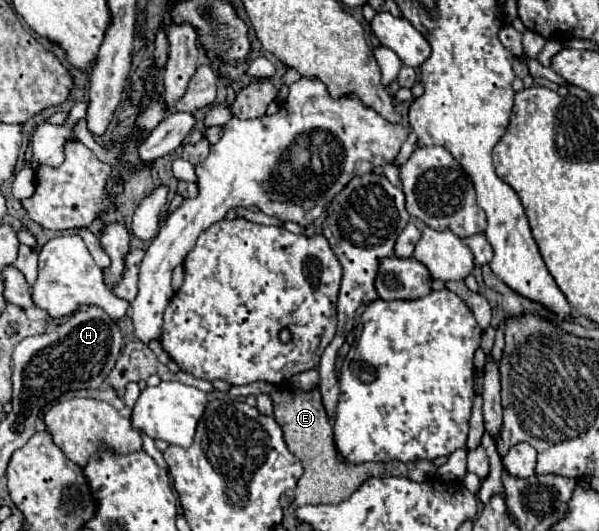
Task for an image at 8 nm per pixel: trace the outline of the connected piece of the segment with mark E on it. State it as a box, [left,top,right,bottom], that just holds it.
[270,385,436,505]

